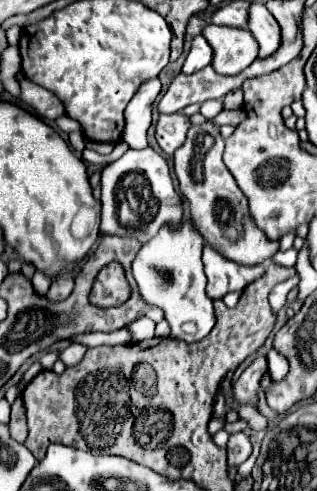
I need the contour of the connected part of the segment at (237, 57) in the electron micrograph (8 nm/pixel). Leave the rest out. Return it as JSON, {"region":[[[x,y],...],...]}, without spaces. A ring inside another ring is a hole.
{"region":[[[206,25],[202,35],[214,51],[212,67],[220,75],[238,75],[258,57],[256,39],[246,29]]]}

